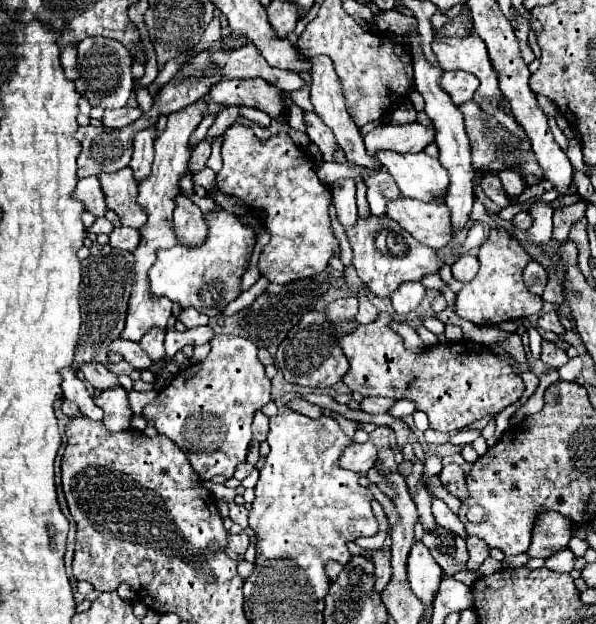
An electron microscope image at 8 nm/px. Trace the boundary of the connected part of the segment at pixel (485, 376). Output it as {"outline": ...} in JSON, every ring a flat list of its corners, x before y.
{"outline":[[381,313,375,323,359,325,353,333,341,337,339,343,351,361,351,369,343,377,343,383,351,391,359,391,363,397,379,395,395,401,411,399,417,411,423,411,429,417,429,427,441,433,467,429,471,423,487,415,497,415,521,399,525,391,521,373,531,369,529,363,519,365,515,359,505,359,487,345,469,339,437,343,413,353,389,323,391,315]]}

